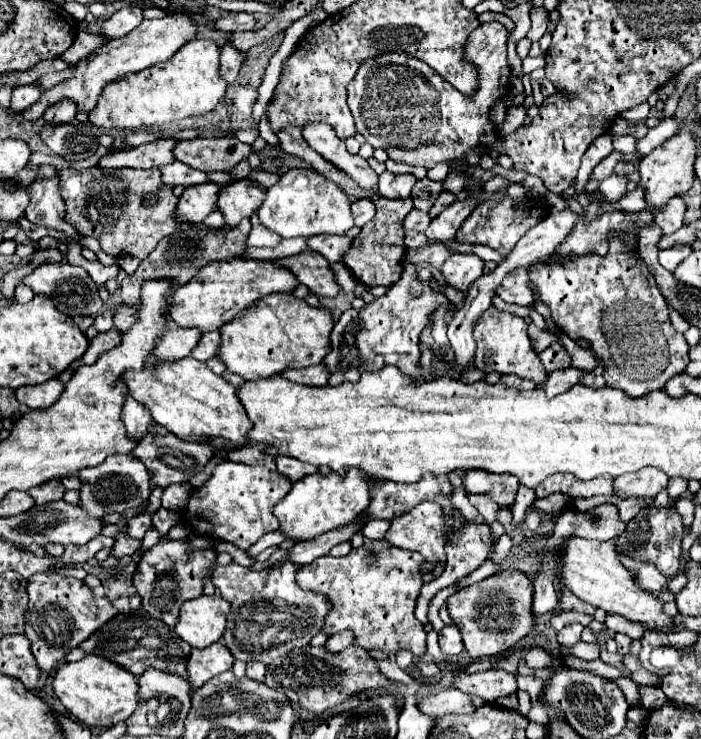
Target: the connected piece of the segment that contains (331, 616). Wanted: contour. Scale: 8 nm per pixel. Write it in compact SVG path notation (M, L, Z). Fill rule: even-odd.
M387 541L371 543L359 549L351 549L345 557L319 557L297 571L297 585L313 593L321 593L329 603L331 611L325 615L321 633L333 635L339 631L353 631L353 643L367 651L383 651L389 657L399 651L411 651L413 655L425 653L425 631L415 619L413 611L423 587L421 565L425 559L421 553L405 551L389 545Z

